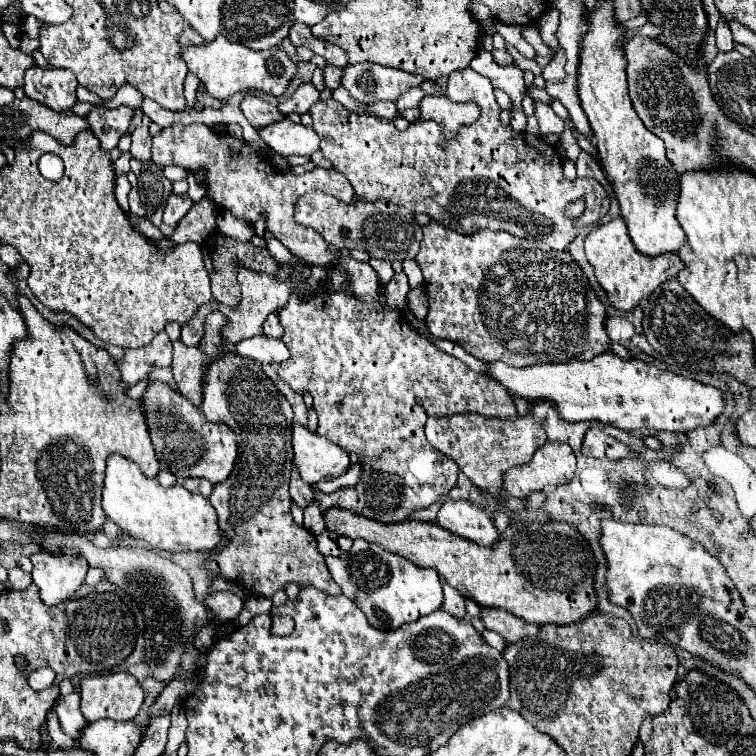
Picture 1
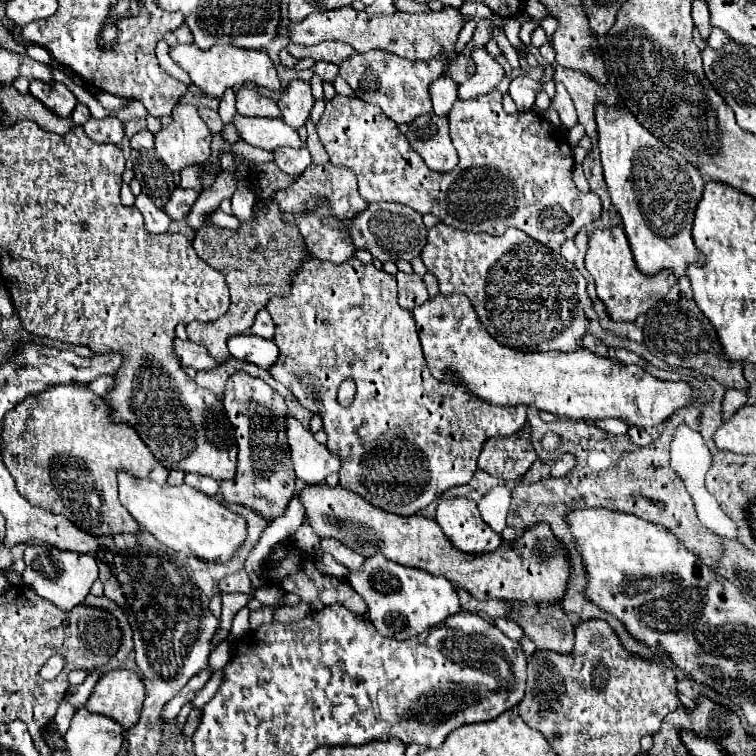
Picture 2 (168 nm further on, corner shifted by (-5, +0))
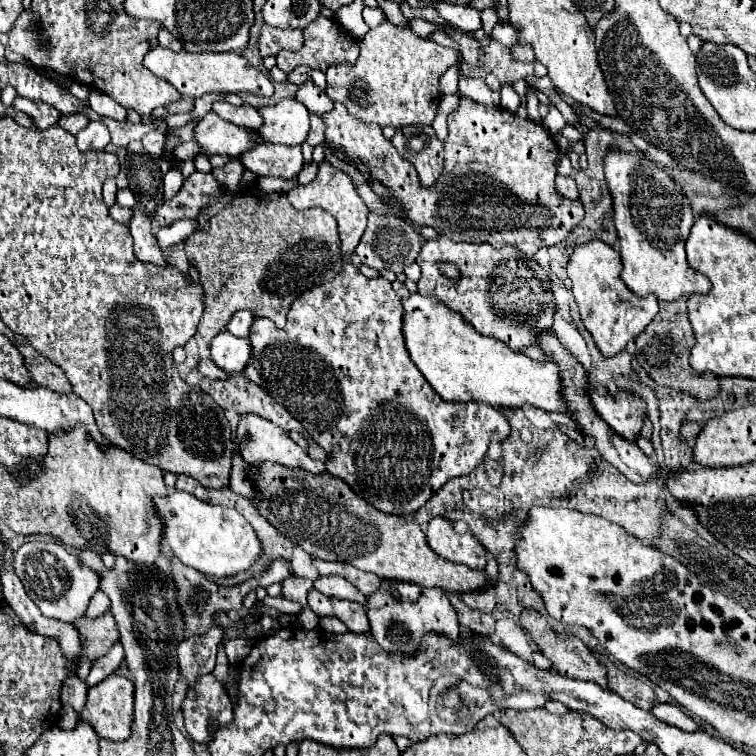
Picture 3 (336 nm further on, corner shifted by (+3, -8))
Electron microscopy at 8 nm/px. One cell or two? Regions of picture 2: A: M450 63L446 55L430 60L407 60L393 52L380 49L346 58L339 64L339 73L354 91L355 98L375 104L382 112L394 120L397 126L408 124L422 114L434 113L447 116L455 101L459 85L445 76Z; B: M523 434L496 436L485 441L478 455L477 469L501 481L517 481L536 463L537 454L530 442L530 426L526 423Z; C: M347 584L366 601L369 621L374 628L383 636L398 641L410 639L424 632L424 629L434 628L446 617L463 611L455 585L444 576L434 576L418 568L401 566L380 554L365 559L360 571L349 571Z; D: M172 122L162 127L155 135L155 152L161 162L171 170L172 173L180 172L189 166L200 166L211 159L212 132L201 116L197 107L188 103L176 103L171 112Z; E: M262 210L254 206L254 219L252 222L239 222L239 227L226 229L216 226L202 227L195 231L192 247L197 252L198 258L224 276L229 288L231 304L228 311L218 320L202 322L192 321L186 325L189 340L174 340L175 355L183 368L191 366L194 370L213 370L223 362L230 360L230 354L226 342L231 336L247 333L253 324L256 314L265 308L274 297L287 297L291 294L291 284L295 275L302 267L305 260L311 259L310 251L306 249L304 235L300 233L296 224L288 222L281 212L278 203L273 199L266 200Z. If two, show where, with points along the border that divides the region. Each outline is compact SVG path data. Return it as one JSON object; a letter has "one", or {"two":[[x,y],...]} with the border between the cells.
{"A":{"two":[[444,75],[438,77],[429,87],[428,91],[433,112]]},"B":"one","C":"one","D":"one","E":{"two":[[189,340],[200,343],[215,359],[222,363]]}}

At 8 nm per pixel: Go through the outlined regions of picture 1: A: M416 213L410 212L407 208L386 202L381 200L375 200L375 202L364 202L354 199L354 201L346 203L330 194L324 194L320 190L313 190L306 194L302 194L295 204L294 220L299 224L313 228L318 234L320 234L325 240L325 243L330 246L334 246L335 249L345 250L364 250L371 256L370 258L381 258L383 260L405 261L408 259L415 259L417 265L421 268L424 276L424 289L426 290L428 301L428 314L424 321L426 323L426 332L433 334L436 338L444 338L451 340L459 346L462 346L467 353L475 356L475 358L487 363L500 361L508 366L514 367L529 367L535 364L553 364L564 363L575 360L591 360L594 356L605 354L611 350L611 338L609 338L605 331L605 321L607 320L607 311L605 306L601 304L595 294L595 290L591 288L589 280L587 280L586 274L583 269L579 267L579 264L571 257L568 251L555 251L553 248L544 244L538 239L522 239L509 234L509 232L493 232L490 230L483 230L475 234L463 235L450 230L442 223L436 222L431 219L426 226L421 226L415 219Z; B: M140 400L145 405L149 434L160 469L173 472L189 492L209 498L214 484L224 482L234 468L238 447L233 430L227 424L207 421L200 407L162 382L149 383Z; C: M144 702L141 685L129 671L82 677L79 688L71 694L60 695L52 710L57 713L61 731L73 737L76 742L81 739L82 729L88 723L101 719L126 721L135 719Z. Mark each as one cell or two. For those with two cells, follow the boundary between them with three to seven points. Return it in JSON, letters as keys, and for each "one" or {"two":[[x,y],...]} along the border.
{"A":{"two":[[422,227],[420,246],[415,258]]},"B":{"two":[[180,481],[185,477],[204,477],[213,485]]},"C":{"two":[[77,690],[80,712],[88,722]]}}

